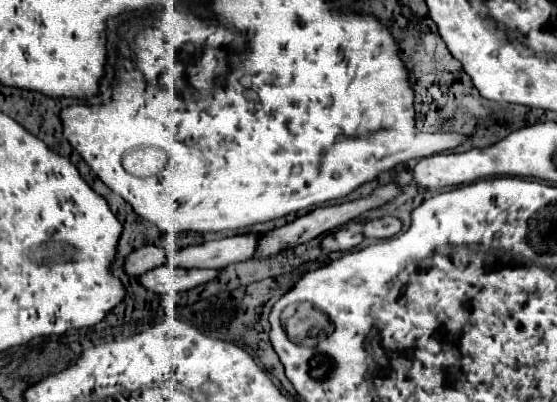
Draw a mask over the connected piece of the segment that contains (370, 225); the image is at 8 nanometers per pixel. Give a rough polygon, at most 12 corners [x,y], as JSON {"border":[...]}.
{"border":[[381,217],[363,225],[363,237],[387,239],[399,233],[401,221]]}

